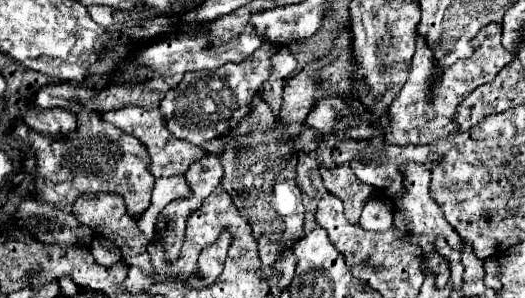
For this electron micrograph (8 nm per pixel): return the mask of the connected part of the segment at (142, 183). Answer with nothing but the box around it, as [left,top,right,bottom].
[30,109,156,217]

